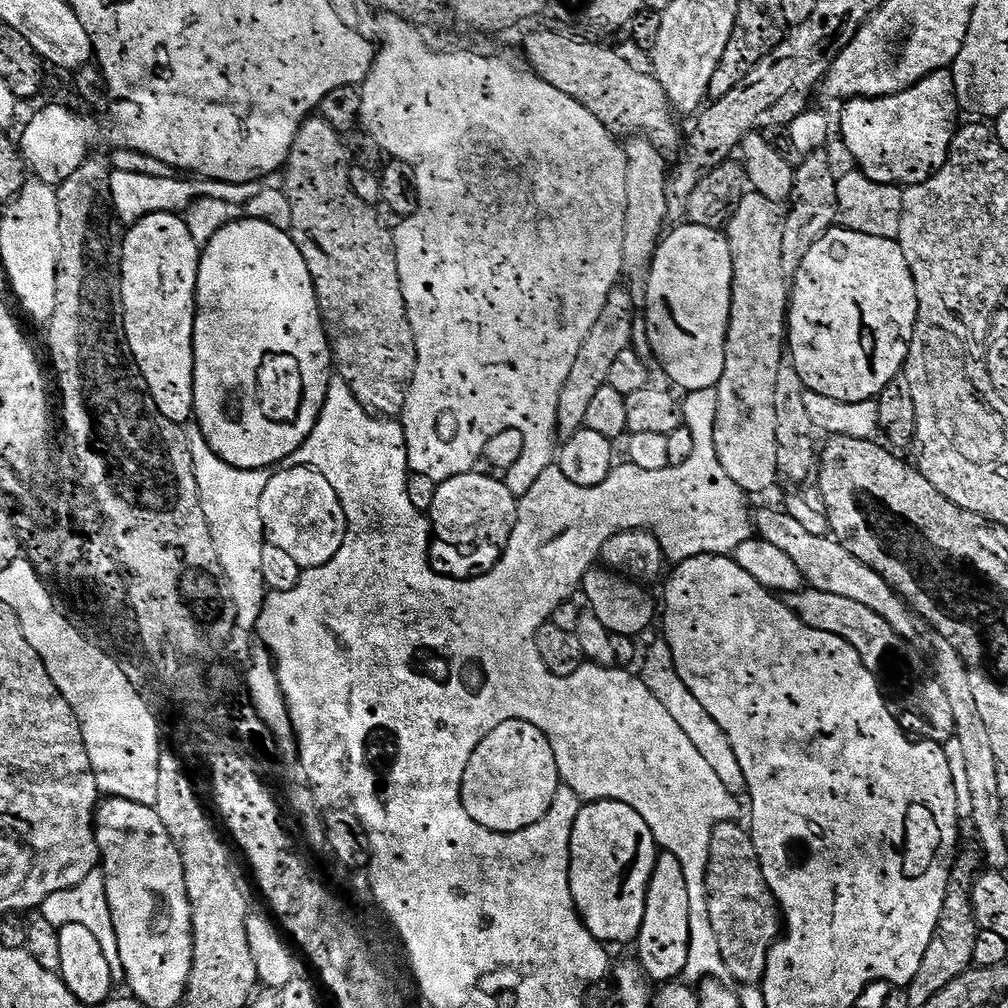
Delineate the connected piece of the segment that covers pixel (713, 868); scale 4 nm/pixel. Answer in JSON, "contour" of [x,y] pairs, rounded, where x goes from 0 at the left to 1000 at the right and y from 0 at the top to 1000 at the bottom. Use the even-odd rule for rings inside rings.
{"contour":[[[734,815],[711,816],[704,831],[704,851],[700,863],[700,895],[704,903],[705,918],[712,929],[712,937],[721,960],[721,967],[732,972],[736,978],[754,978],[760,966],[760,954],[776,925],[776,906],[770,896],[768,887],[756,867],[756,855],[752,843],[748,843],[745,824],[737,821]]]}

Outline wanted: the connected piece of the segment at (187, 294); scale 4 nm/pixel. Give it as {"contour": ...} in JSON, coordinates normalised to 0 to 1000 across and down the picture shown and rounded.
{"contour":[[[158,210],[141,216],[122,231],[121,241],[123,247],[119,253],[119,287],[121,288],[121,304],[123,305],[125,339],[129,343],[129,351],[145,379],[149,395],[153,395],[153,403],[157,403],[157,408],[161,410],[161,415],[169,415],[169,419],[180,423],[186,422],[186,417],[188,420],[191,416],[194,407],[192,403],[192,319],[194,318],[194,281],[198,267],[199,243],[194,242],[191,234],[188,233],[188,228],[185,228],[182,213],[174,210]]]}

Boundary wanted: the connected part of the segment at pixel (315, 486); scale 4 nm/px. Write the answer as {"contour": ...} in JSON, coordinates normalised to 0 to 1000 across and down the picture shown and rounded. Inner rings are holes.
{"contour":[[[279,463],[271,467],[267,481],[261,487],[259,512],[263,537],[277,542],[285,552],[292,554],[292,558],[296,558],[300,565],[313,565],[315,562],[328,560],[330,554],[337,551],[339,538],[345,535],[345,509],[339,502],[335,490],[331,490],[331,482],[323,478],[320,467],[313,464]]]}

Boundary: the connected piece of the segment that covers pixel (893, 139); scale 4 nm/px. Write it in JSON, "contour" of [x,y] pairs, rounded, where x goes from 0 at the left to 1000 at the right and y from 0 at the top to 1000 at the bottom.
{"contour":[[[939,70],[928,71],[919,77],[915,77],[915,81],[911,81],[907,85],[903,85],[903,89],[895,89],[886,95],[872,95],[866,99],[843,99],[836,104],[837,107],[833,111],[833,123],[831,119],[831,131],[837,139],[839,145],[843,147],[847,157],[849,158],[849,165],[852,170],[856,171],[859,177],[863,177],[872,183],[887,183],[890,185],[900,185],[902,183],[914,183],[919,181],[931,169],[935,169],[935,165],[940,160],[940,150],[944,144],[944,139],[948,135],[950,120],[948,118],[954,115],[954,108],[951,99],[948,98],[948,86],[944,80],[943,74]]]}

